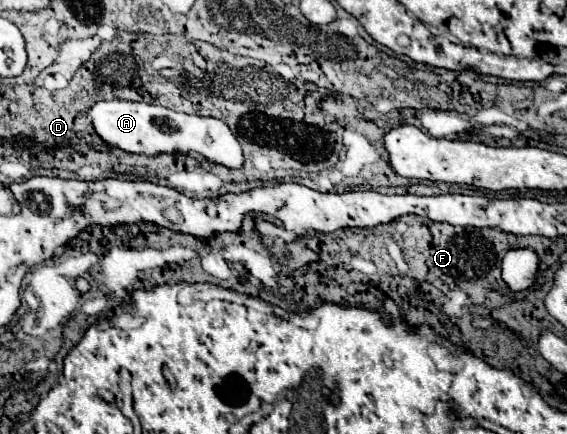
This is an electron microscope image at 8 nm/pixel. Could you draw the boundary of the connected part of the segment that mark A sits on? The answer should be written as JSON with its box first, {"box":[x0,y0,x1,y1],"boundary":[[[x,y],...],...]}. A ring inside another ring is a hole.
{"box":[88,101,244,169],"boundary":[[[98,101],[88,111],[96,133],[102,137],[104,143],[118,147],[126,153],[138,155],[160,155],[160,153],[198,153],[212,163],[220,163],[228,169],[242,169],[244,153],[242,145],[230,131],[230,127],[214,117],[200,117],[200,115],[186,115],[176,113],[172,109],[148,103],[134,103],[134,101]]]}

